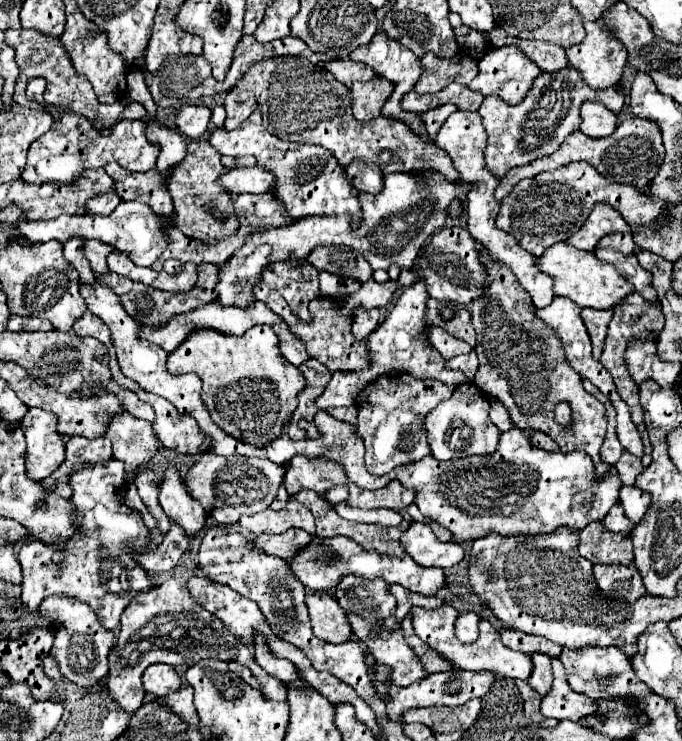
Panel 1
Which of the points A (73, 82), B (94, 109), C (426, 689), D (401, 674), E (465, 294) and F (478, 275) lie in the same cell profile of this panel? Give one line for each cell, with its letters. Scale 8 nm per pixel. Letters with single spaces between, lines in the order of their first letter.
A B
C
D
E F

